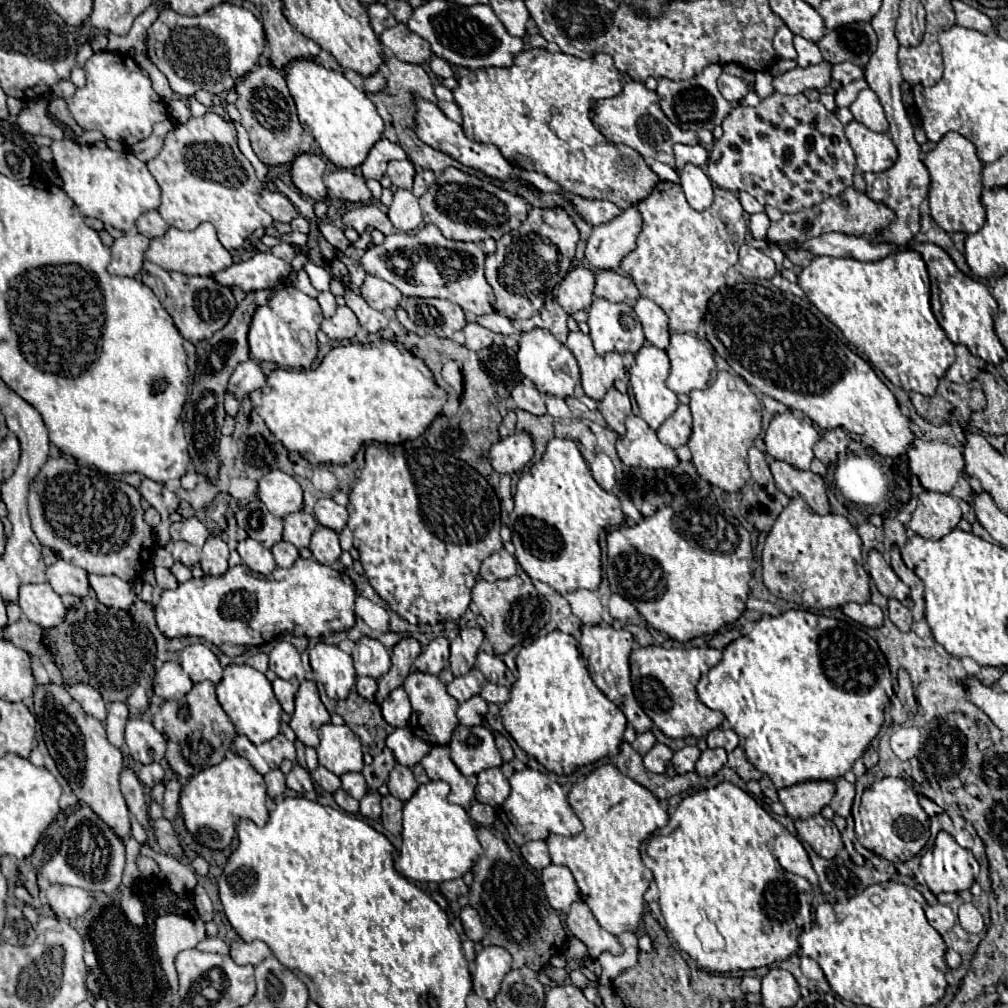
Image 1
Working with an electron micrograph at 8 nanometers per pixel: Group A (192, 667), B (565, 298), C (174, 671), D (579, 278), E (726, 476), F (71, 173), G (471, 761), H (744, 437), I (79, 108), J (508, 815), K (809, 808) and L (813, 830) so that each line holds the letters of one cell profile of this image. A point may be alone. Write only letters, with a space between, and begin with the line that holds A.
A
B D
C
E H
F
G
I
J
K
L

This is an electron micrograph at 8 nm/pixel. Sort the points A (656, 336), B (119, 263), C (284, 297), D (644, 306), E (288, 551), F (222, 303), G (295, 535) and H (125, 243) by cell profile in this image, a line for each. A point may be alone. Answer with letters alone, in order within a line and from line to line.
A D
B H
C
E
F
G

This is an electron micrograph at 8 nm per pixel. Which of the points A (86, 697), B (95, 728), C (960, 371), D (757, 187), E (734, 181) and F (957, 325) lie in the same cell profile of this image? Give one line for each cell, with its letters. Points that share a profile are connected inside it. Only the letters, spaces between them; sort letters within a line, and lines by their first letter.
A
B
C
D E
F

